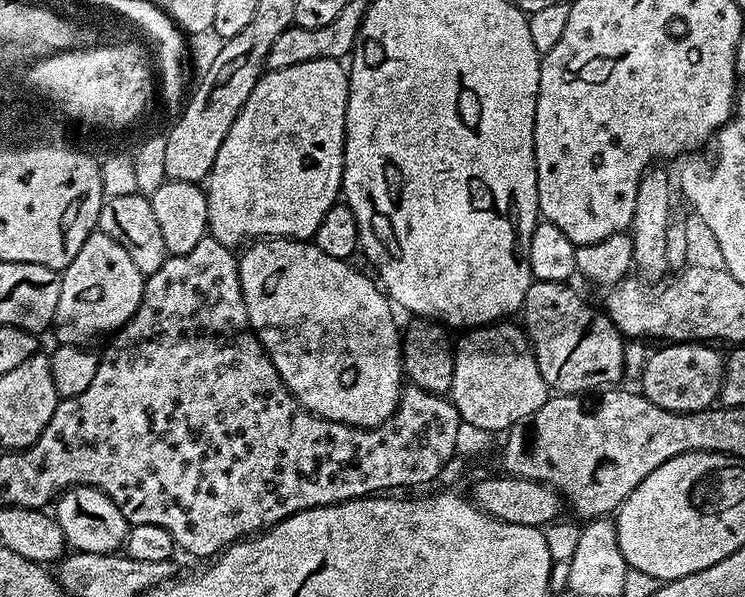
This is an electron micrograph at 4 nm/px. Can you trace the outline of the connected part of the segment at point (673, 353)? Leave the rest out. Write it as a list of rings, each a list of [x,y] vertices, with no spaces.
[[[668,342],[665,348],[660,348],[644,364],[640,372],[639,391],[654,406],[671,412],[702,412],[705,408],[713,407],[720,399],[720,388],[724,384],[724,365],[726,363],[723,355],[715,352],[715,347],[704,342]]]

